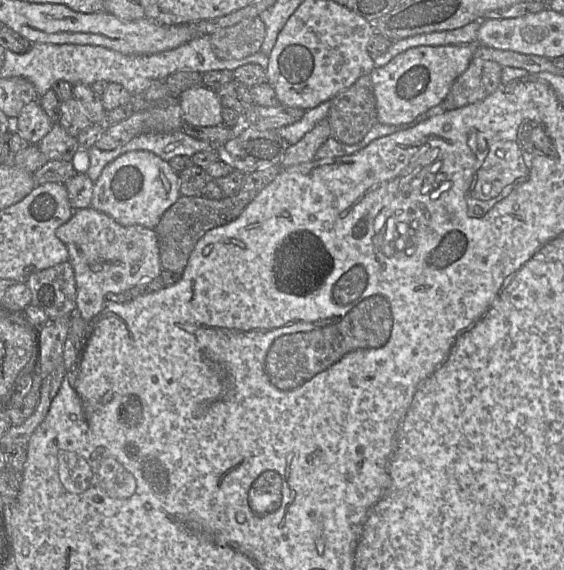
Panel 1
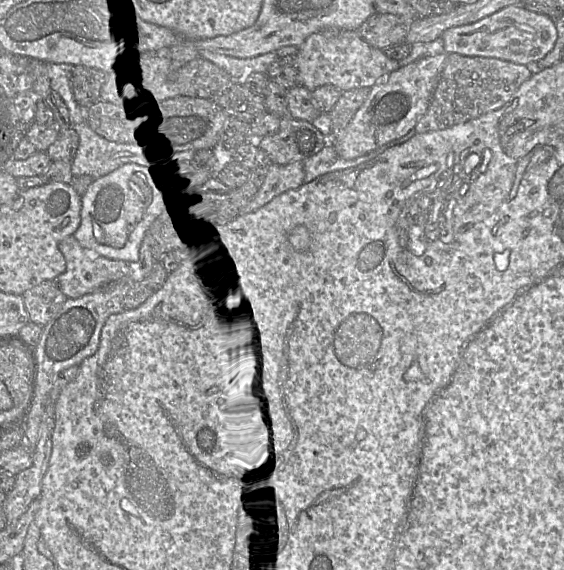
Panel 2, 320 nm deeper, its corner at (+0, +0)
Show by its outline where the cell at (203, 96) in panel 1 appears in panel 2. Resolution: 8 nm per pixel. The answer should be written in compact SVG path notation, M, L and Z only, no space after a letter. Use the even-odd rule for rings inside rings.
M125 164L105 176L94 179L81 197L81 223L73 236L83 248L100 256L127 263L137 262L143 238L162 213L172 187L173 181L165 178L159 170L139 164Z

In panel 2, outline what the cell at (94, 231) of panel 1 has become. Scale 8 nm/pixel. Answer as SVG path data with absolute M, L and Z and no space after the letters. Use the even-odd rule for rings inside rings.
M73 235L64 238L58 248L66 260L66 270L54 280L68 299L80 298L129 276L129 263L85 249Z

